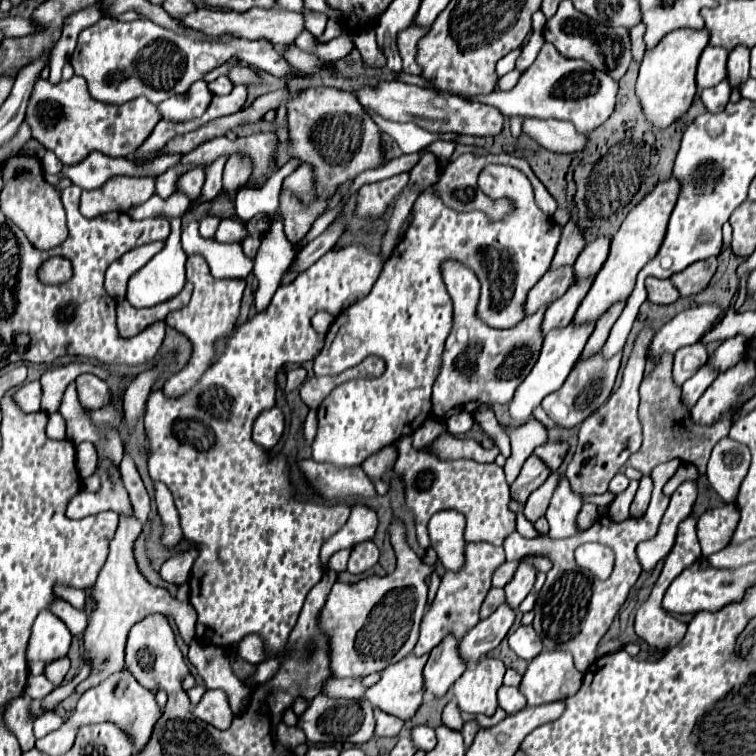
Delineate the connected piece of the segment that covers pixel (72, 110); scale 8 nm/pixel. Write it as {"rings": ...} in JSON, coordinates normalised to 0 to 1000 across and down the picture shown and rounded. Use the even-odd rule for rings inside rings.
{"rings":[[[97,101],[94,106],[78,108],[73,114],[52,103],[38,132],[33,159],[41,167],[44,183],[62,198],[73,201],[73,206],[86,220],[94,220],[104,217],[123,198],[147,209],[176,206],[179,198],[197,183],[205,164],[213,159],[213,148],[205,138],[194,135],[194,130],[179,130],[163,140],[147,140],[123,132],[115,119],[115,108],[110,108],[104,101]]]}

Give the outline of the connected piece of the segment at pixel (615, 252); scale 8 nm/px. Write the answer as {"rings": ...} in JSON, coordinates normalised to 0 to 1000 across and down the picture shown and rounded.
{"rings":[[[888,233],[880,241],[872,241],[824,291],[821,302],[816,304],[816,310],[811,312],[808,320],[808,333],[803,347],[798,349],[798,354],[792,357],[779,389],[774,392],[771,402],[766,405],[763,415],[761,415],[761,426],[774,426],[774,423],[790,423],[800,415],[800,410],[819,399],[819,397],[829,397],[837,378],[840,378],[840,368],[848,360],[848,354],[864,341],[864,336],[872,333],[872,320],[877,320],[877,310],[882,304],[882,294],[885,286],[890,280],[890,272],[898,262],[898,251],[901,251],[901,241]]]}

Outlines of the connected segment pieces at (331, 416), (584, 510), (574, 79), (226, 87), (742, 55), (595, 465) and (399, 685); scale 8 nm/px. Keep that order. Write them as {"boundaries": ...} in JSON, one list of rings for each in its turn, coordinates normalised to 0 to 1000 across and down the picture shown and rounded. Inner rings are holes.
{"boundaries":[[[[676,220],[642,221],[632,246],[655,265],[676,265],[679,280],[663,291],[649,291],[636,280],[602,280],[575,254],[560,254],[546,272],[549,288],[528,331],[520,331],[493,384],[443,421],[430,458],[414,479],[415,495],[448,495],[491,468],[507,474],[512,489],[501,500],[454,505],[425,532],[419,542],[422,569],[411,591],[414,608],[475,616],[525,579],[546,574],[546,556],[552,569],[567,553],[570,511],[583,487],[586,458],[599,421],[597,394],[581,362],[586,344],[604,344],[634,365],[636,397],[631,415],[642,429],[676,434],[694,418],[697,386],[726,357],[742,315],[742,299],[710,275],[702,243]],[[639,323],[652,323],[652,336]]],[[[771,667],[763,683],[763,696],[767,702],[779,700],[790,689],[790,685],[794,685],[788,673],[790,671],[786,667]]],[[[721,56],[710,79],[702,85],[700,93],[692,95],[692,101],[687,103],[687,111],[679,119],[673,119],[673,122],[655,119],[649,124],[626,127],[626,130],[615,130],[615,132],[649,138],[671,153],[687,151],[694,156],[716,156],[716,159],[721,159],[721,156],[753,159],[761,164],[763,172],[784,175],[811,151],[816,119],[819,119],[819,114],[806,98],[787,93],[774,79],[745,77],[734,66],[734,61]]],[[[290,101],[287,106],[276,108],[276,122],[279,122],[282,127],[298,127],[298,124],[303,124],[306,119],[308,119],[308,111],[306,111],[306,106],[303,106],[300,101]]],[[[972,61],[972,66],[967,66],[964,82],[962,82],[962,95],[964,95],[964,108],[972,119],[967,124],[967,135],[978,135],[980,127],[978,127],[975,116],[980,108],[985,108],[991,103],[991,63],[988,61]]],[[[861,434],[848,439],[848,444],[840,452],[837,468],[827,484],[821,513],[816,519],[811,519],[806,524],[806,529],[787,548],[782,548],[766,566],[766,587],[747,622],[747,632],[753,635],[755,648],[766,656],[803,651],[808,632],[829,614],[832,603],[837,598],[843,598],[848,590],[851,574],[848,574],[848,558],[843,553],[845,505],[851,500],[851,487],[853,487],[853,463],[856,463],[864,442],[866,439]]],[[[541,865],[533,870],[533,876],[512,881],[512,886],[504,889],[504,899],[485,913],[483,923],[509,944],[525,947],[530,952],[544,952],[560,931],[562,876],[565,865]]]]}

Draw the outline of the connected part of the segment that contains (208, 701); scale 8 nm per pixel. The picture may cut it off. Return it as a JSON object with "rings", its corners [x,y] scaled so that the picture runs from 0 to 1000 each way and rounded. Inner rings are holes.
{"rings":[[[274,913],[269,926],[255,937],[255,944],[287,966],[300,966],[308,950],[300,918],[295,913]]]}

